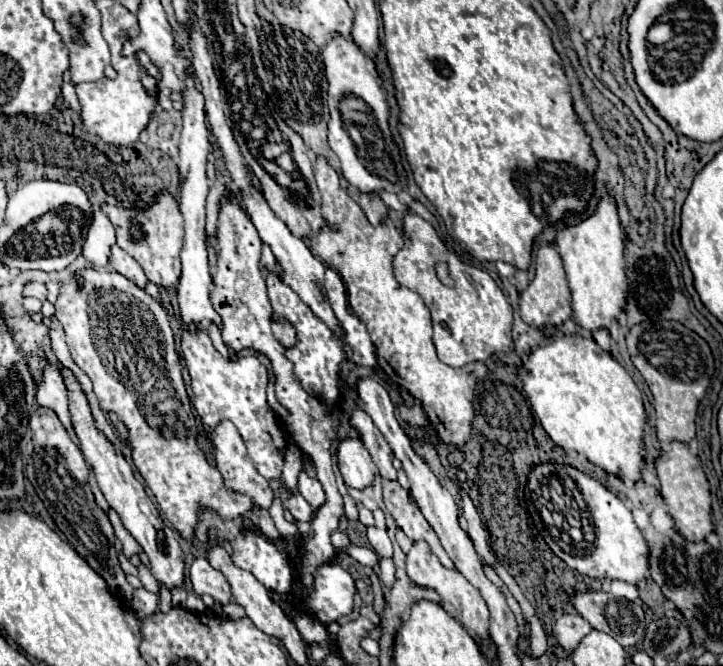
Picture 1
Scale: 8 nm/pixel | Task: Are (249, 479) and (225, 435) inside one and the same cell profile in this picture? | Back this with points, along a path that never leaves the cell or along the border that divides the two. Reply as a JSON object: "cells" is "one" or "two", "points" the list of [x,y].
{"cells":"one","points":[[236,462]]}

